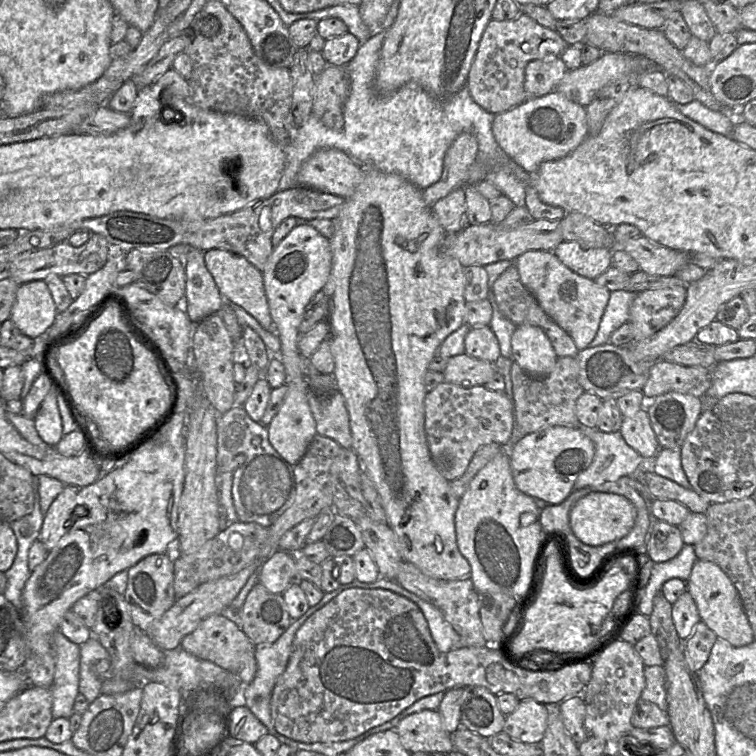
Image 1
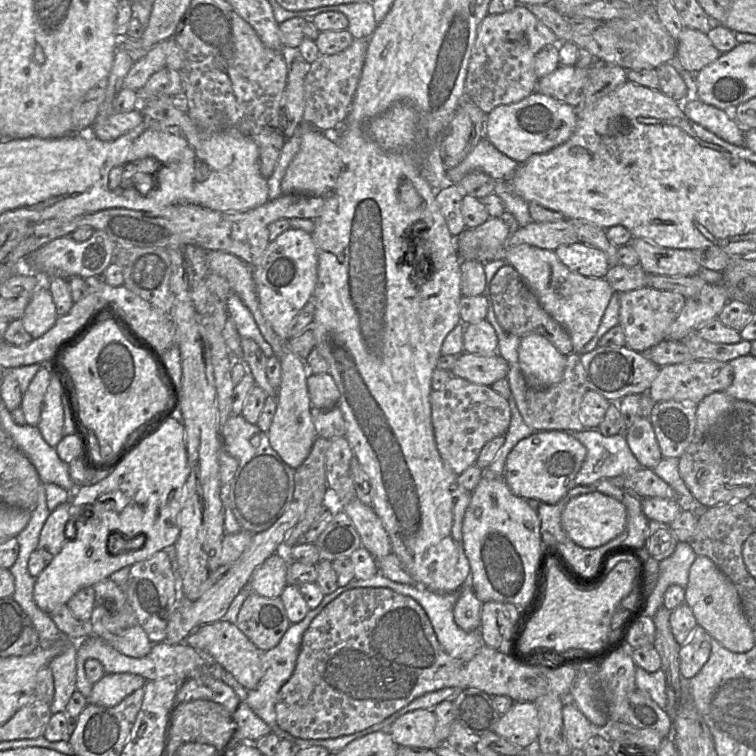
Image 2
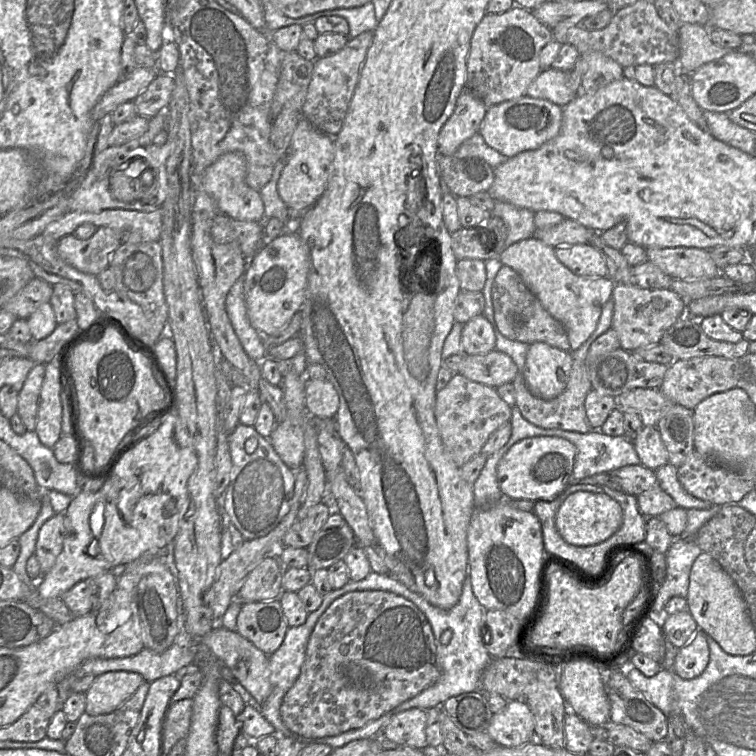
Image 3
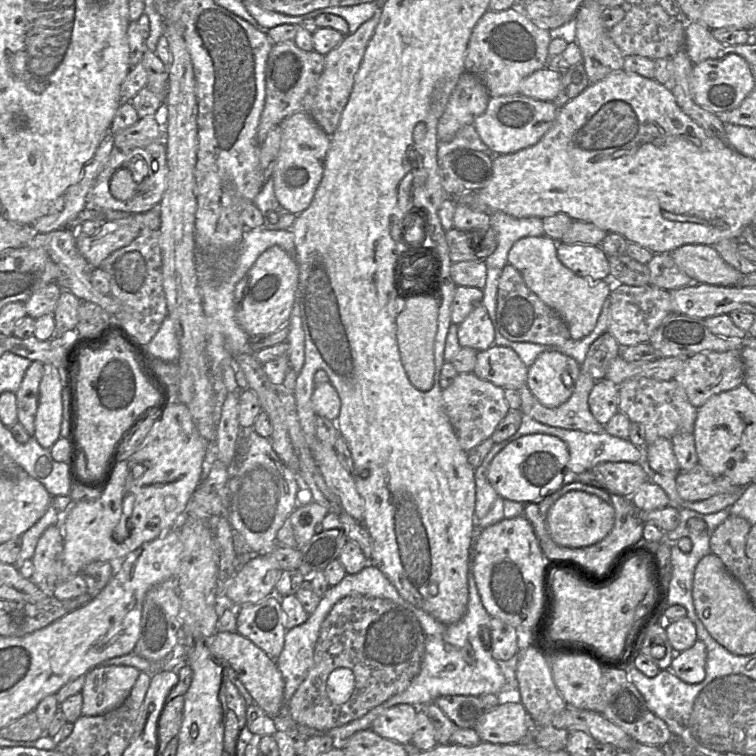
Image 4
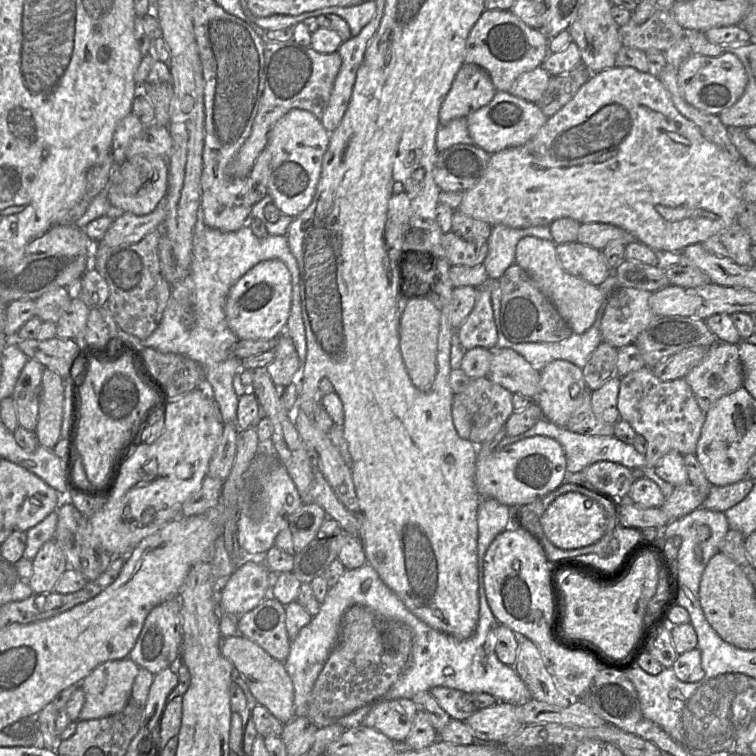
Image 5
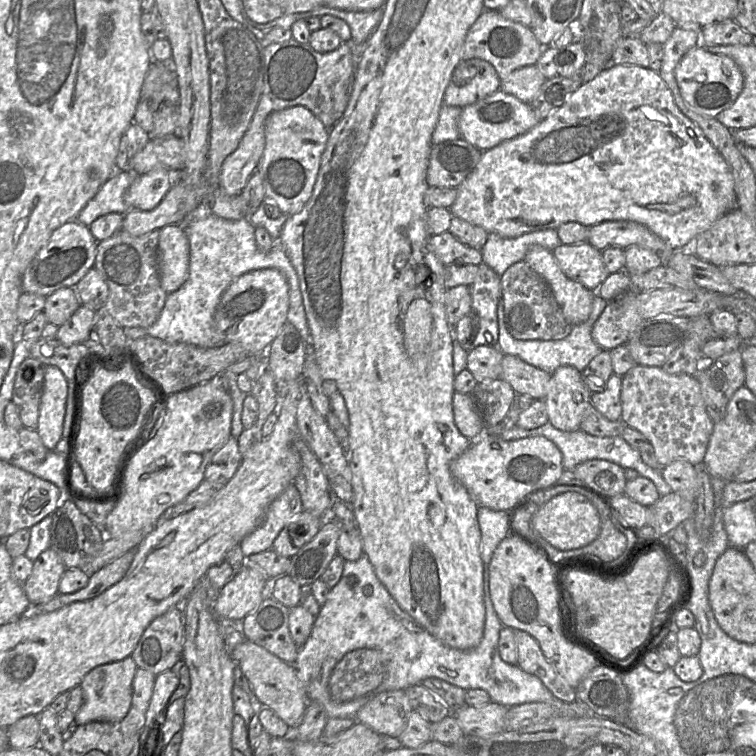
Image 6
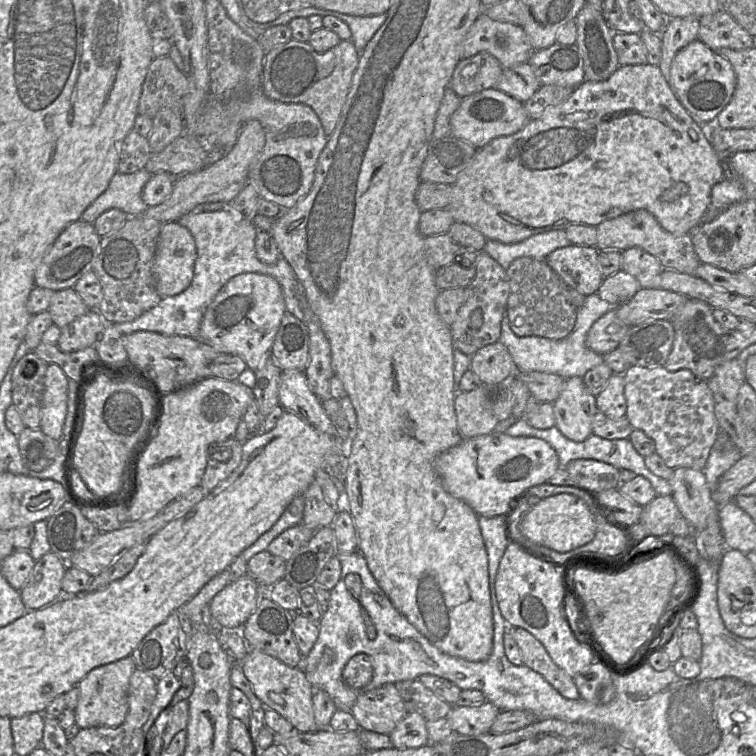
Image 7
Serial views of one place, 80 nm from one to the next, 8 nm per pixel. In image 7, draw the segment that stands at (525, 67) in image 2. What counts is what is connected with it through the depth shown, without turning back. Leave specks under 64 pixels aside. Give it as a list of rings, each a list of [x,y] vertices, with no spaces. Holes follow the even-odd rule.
[[[481,13],[464,39],[461,58],[488,52],[506,69],[527,63],[534,51],[521,26],[496,21]]]

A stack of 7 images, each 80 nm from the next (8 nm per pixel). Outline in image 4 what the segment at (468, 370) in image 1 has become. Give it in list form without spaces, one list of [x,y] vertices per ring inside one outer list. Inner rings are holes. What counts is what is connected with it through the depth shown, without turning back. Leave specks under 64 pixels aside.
[[[493,344],[485,351],[478,351],[472,373],[503,389],[519,390],[527,386],[528,367],[509,347]]]

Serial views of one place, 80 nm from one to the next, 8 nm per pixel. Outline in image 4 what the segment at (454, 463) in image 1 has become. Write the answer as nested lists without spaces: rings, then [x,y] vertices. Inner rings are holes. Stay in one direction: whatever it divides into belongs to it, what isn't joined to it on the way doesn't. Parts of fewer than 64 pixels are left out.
[[[458,373],[453,382],[442,391],[442,398],[458,442],[466,452],[490,438],[510,410],[504,389],[478,378],[473,373]]]

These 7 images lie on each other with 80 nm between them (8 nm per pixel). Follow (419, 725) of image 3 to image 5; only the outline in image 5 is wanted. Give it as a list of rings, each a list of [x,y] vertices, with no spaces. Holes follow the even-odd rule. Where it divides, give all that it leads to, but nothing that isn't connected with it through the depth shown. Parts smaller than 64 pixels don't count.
[[[400,698],[390,701],[374,700],[370,712],[361,725],[372,728],[393,742],[405,741],[418,713],[411,699]]]

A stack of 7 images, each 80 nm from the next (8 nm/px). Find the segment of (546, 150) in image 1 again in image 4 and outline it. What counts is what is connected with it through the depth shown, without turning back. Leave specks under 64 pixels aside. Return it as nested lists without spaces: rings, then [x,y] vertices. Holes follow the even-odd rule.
[[[518,95],[491,97],[486,111],[473,126],[481,140],[495,154],[510,154],[536,144],[552,127],[558,108],[554,103]]]

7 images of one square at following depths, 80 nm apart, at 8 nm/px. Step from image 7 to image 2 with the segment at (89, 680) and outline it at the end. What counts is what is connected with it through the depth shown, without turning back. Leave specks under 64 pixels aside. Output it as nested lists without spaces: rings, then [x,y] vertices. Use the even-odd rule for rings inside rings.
[[[108,673],[93,684],[89,704],[103,707],[118,705],[124,698],[144,686],[146,680],[136,674]]]

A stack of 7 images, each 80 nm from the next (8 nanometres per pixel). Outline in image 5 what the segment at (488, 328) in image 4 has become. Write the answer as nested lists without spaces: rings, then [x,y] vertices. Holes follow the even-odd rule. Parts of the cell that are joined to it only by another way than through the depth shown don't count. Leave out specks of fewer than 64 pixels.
[[[490,279],[478,289],[474,307],[464,322],[455,329],[464,350],[475,347],[496,348],[497,332],[491,304]]]

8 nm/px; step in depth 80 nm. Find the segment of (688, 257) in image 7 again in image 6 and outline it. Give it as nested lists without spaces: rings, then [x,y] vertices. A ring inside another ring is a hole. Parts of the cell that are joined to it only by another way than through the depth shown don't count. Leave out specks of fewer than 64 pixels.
[[[628,220],[603,221],[589,227],[587,242],[599,251],[610,246],[625,249],[638,245],[656,253],[662,259],[662,264],[675,252],[666,241],[645,225]]]

